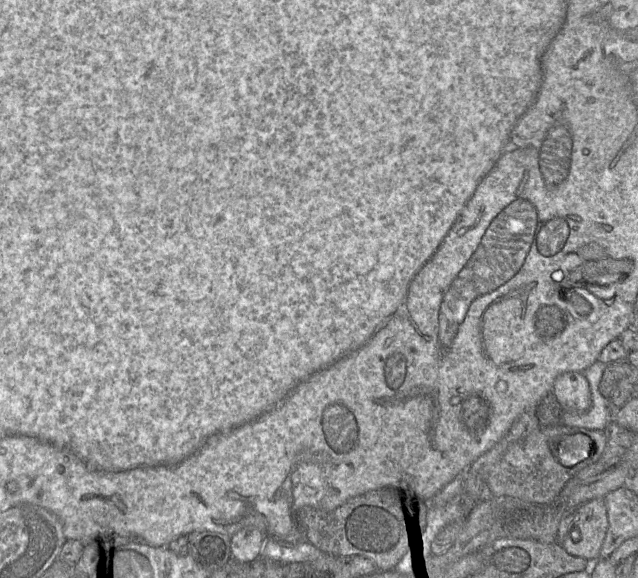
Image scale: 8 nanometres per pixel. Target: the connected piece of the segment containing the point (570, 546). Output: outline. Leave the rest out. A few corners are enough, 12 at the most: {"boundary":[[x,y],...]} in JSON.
{"boundary":[[603,499],[575,509],[563,548],[598,561],[609,527]]}

